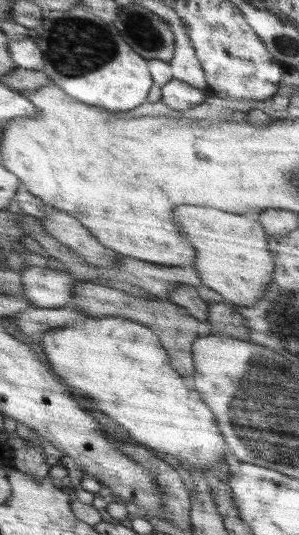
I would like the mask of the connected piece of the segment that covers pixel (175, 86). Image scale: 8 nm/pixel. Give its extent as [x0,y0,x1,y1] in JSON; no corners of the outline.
[160,79,207,114]

